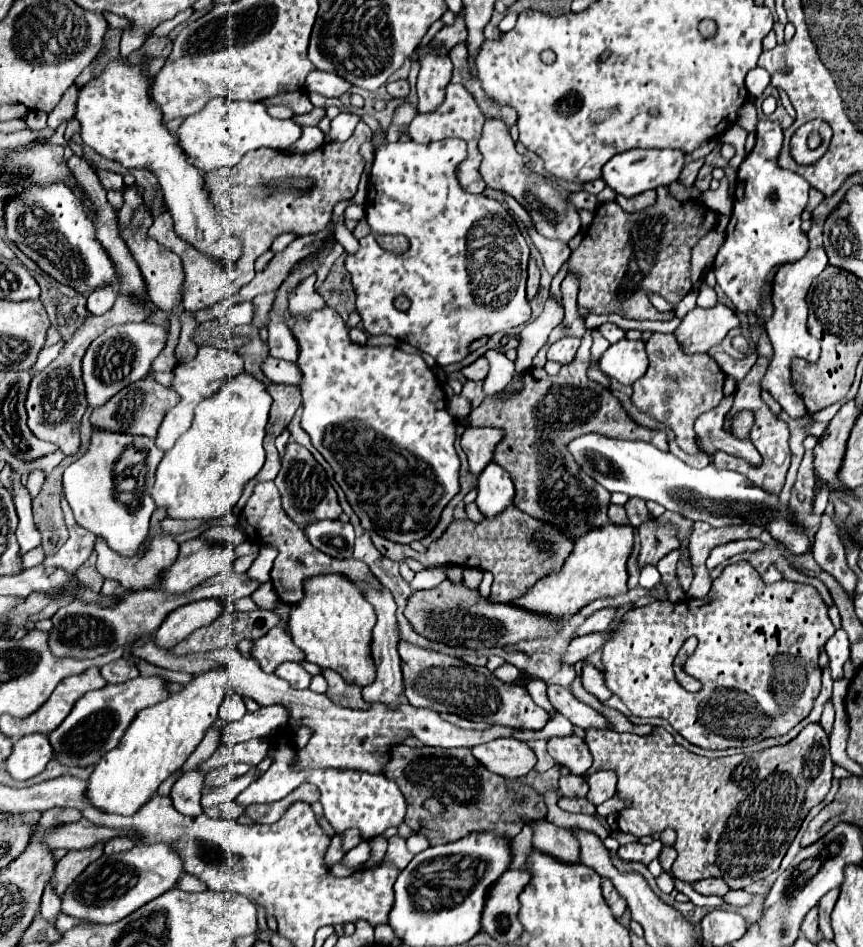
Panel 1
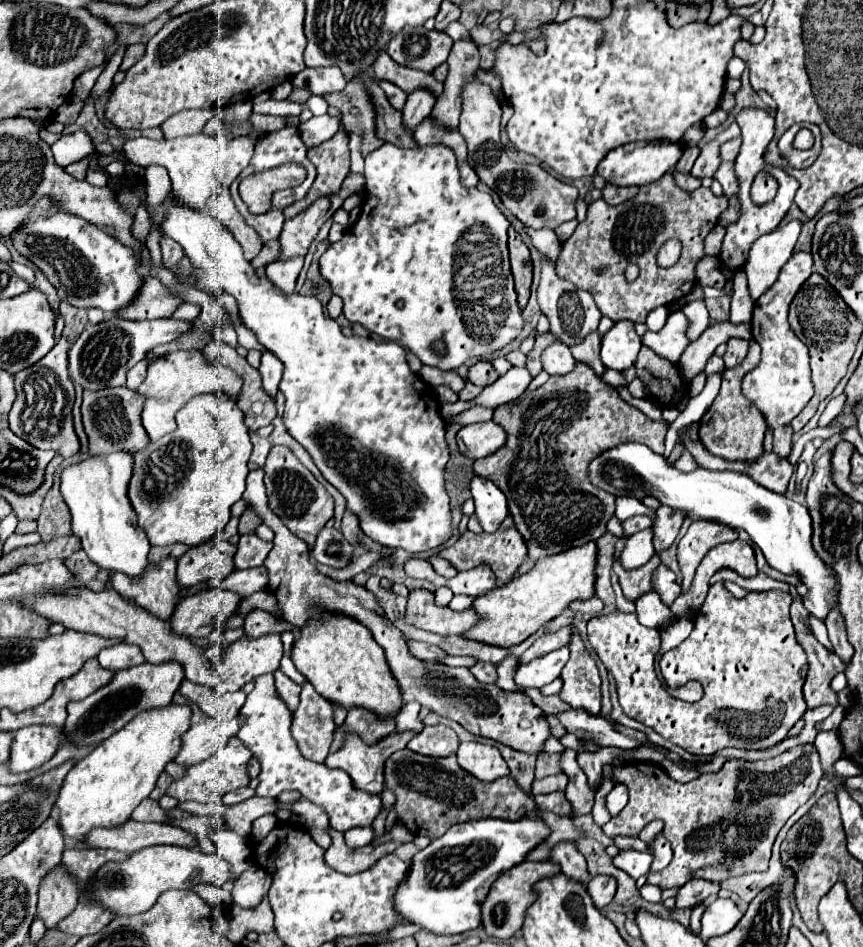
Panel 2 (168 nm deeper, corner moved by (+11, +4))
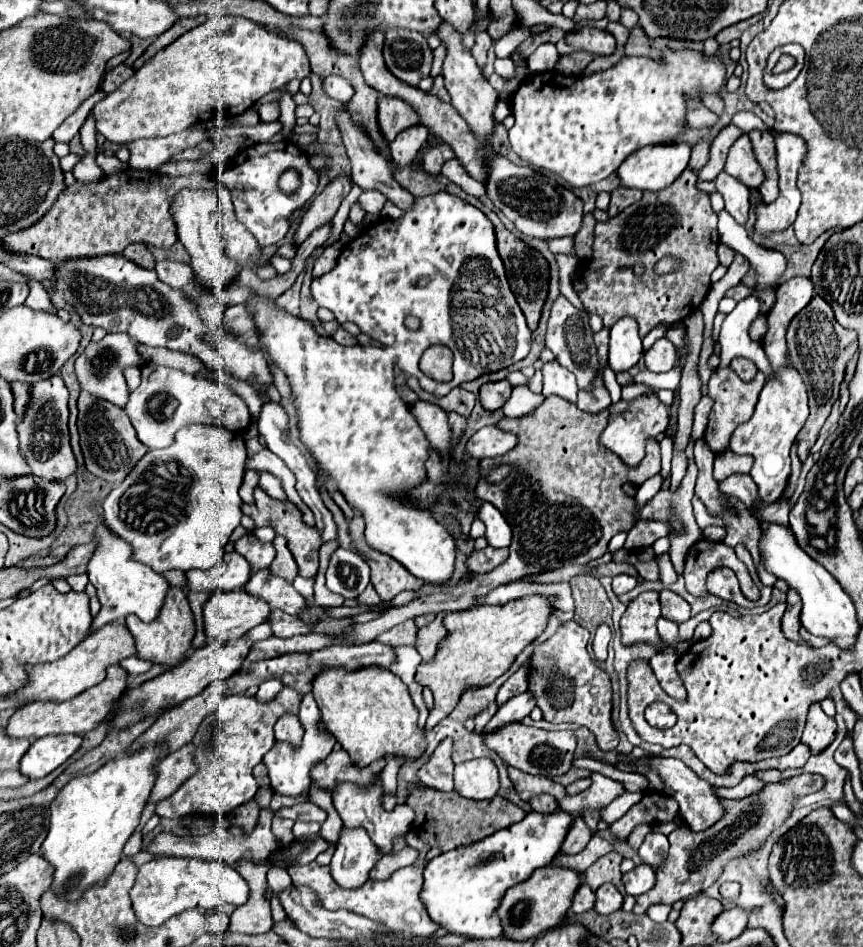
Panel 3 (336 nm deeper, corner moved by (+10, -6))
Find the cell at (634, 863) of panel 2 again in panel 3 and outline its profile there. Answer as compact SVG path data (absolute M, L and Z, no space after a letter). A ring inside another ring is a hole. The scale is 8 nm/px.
M637 865L633 871L623 875L623 885L627 895L643 895L655 883L655 873L649 865Z

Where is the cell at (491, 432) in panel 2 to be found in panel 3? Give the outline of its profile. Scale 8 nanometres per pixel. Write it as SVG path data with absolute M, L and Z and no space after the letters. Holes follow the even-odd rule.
M491 425L491 427L483 427L479 429L467 443L467 451L471 453L471 457L483 459L483 457L497 457L497 455L505 455L507 451L511 451L517 445L517 437L513 433L501 431L499 427Z

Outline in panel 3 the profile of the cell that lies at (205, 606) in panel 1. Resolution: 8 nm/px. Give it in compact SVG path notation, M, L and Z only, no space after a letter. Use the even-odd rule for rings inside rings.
M245 589L213 593L205 605L205 629L215 639L237 639L271 617L269 603Z

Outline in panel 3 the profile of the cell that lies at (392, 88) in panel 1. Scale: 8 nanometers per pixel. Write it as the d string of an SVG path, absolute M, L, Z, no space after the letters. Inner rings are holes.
M379 97L379 109L377 109L377 123L381 127L381 135L385 135L387 143L393 143L393 139L415 125L421 125L421 117L417 115L417 111L397 99L397 97Z

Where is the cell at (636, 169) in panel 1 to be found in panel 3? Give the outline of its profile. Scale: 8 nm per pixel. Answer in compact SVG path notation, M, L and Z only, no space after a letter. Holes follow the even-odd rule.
M689 143L649 145L631 153L617 175L621 185L643 191L661 191L669 187L687 167L691 155Z

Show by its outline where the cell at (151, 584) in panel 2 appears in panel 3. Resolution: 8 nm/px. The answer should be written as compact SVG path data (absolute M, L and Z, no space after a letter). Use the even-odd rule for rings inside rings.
M171 587L165 599L165 605L161 609L161 615L153 623L143 623L135 615L127 617L127 627L131 635L135 637L135 647L137 647L137 657L151 661L153 665L165 665L167 669L177 667L183 659L185 653L191 647L191 641L195 637L195 621L193 613L187 603L187 595L179 587Z

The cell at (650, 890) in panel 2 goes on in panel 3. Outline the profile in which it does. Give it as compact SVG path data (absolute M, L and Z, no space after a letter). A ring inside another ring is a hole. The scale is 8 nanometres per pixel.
M653 905L653 907L649 907L647 915L649 915L653 921L663 923L663 921L667 921L669 911L671 911L671 905Z

